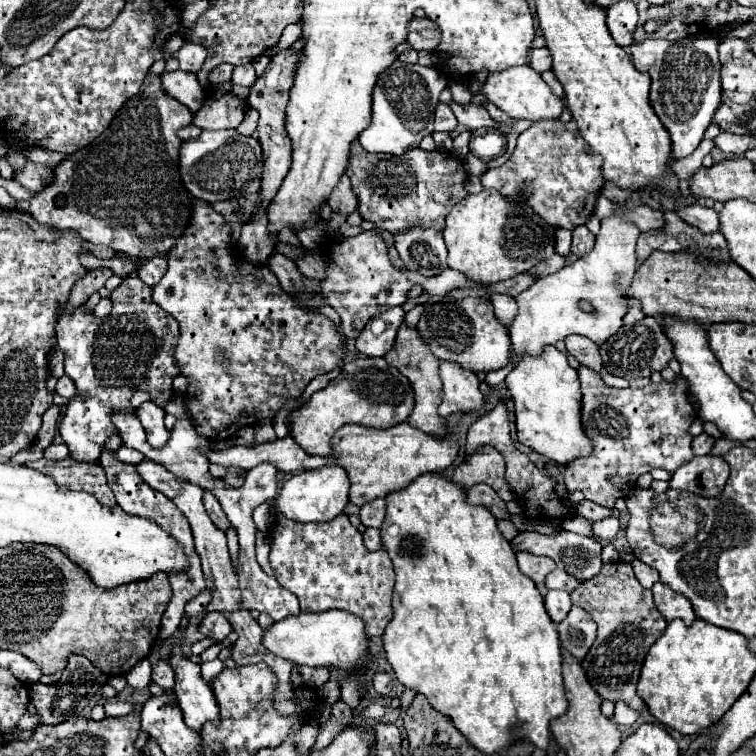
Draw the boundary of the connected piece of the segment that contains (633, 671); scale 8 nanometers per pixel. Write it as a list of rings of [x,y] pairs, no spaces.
[[[616,561],[606,563],[590,581],[584,581],[570,593],[572,603],[586,609],[588,615],[598,623],[598,637],[590,647],[584,661],[580,661],[582,669],[586,671],[588,683],[600,695],[600,699],[608,701],[622,701],[630,705],[634,711],[642,711],[646,703],[636,693],[636,683],[640,677],[640,669],[644,657],[652,643],[664,633],[666,619],[660,615],[652,601],[652,591],[644,589],[632,573],[628,563]]]

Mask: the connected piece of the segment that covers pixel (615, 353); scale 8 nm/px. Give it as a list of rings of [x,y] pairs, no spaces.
[[[644,317],[636,325],[622,325],[618,333],[614,333],[600,347],[600,355],[604,361],[604,371],[630,381],[634,377],[650,377],[650,373],[662,371],[668,361],[674,359],[674,345],[664,335],[664,329],[656,317]]]

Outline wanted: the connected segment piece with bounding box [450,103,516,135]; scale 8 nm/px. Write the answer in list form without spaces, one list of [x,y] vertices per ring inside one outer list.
[[[450,103],[450,107],[452,107],[458,123],[464,125],[464,127],[468,127],[468,129],[472,129],[472,131],[476,131],[480,127],[488,127],[488,129],[498,129],[500,133],[508,135],[508,133],[512,133],[514,123],[516,123],[516,121],[512,121],[510,125],[498,125],[498,121],[490,119],[488,111],[482,109],[482,105],[474,105],[474,103],[470,103],[466,107],[456,105],[456,103]]]

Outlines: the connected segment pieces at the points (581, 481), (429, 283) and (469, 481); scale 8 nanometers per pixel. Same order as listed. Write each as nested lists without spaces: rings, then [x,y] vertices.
[[[584,365],[578,367],[578,377],[582,383],[582,427],[586,437],[590,437],[594,443],[594,451],[592,455],[576,457],[574,461],[570,461],[570,465],[566,465],[564,483],[568,491],[578,489],[586,499],[612,509],[616,499],[626,497],[634,489],[634,483],[642,473],[648,473],[652,467],[674,473],[680,465],[688,463],[694,457],[690,447],[692,437],[686,429],[694,423],[696,409],[688,397],[688,381],[682,375],[678,375],[674,381],[650,383],[642,389],[612,389],[602,381],[602,375],[598,371]]]
[[[376,229],[362,231],[356,237],[342,237],[340,241],[332,243],[328,247],[328,259],[330,261],[326,265],[326,277],[320,281],[320,293],[324,301],[340,315],[340,327],[346,339],[356,339],[374,315],[402,305],[406,301],[406,293],[414,285],[422,285],[430,297],[444,297],[454,289],[484,287],[482,283],[472,281],[470,277],[464,277],[460,271],[454,269],[446,269],[442,275],[436,277],[422,277],[420,273],[394,267],[388,257],[388,245]]]
[[[480,447],[474,457],[454,469],[452,481],[462,487],[488,483],[500,495],[502,501],[514,499],[508,483],[504,481],[504,459],[494,447]]]

